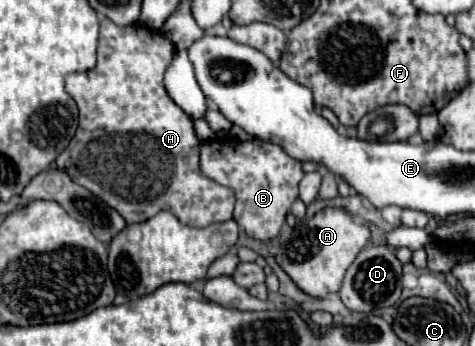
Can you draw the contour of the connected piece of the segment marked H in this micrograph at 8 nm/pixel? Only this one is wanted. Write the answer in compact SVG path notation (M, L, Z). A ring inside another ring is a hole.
M109 18L101 20L101 32L99 32L99 50L97 50L97 66L85 74L71 74L67 78L67 94L73 96L73 100L79 106L79 128L75 138L71 140L69 148L57 158L57 166L61 170L65 170L69 174L69 178L73 178L73 182L85 186L91 194L95 194L97 198L101 198L103 202L107 202L109 206L113 206L113 210L117 210L121 216L125 216L127 224L133 222L145 222L151 216L155 216L159 210L169 210L177 216L179 222L187 224L187 226L209 226L213 222L225 222L233 218L233 206L235 206L235 194L233 190L229 190L227 186L221 186L217 182L213 182L211 178L205 178L199 170L199 146L201 142L195 136L193 130L193 120L169 98L165 86L163 86L163 74L167 70L167 66L171 64L175 54L175 46L173 42L169 42L165 36L161 36L159 32L151 32L147 26L141 24L133 24L133 26L117 26L115 22L109 22Z

